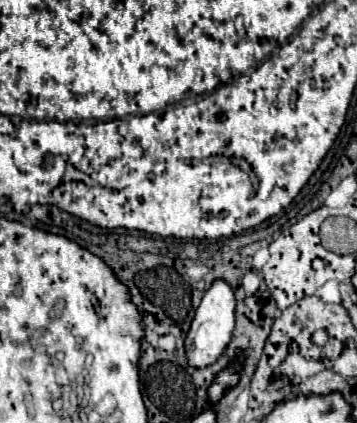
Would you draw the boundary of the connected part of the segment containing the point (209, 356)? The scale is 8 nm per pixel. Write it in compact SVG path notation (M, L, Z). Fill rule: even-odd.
M216 280L202 296L200 306L196 308L194 320L190 324L190 330L186 334L186 354L188 354L188 364L194 368L206 368L214 364L226 350L232 330L234 330L234 292L224 280Z

